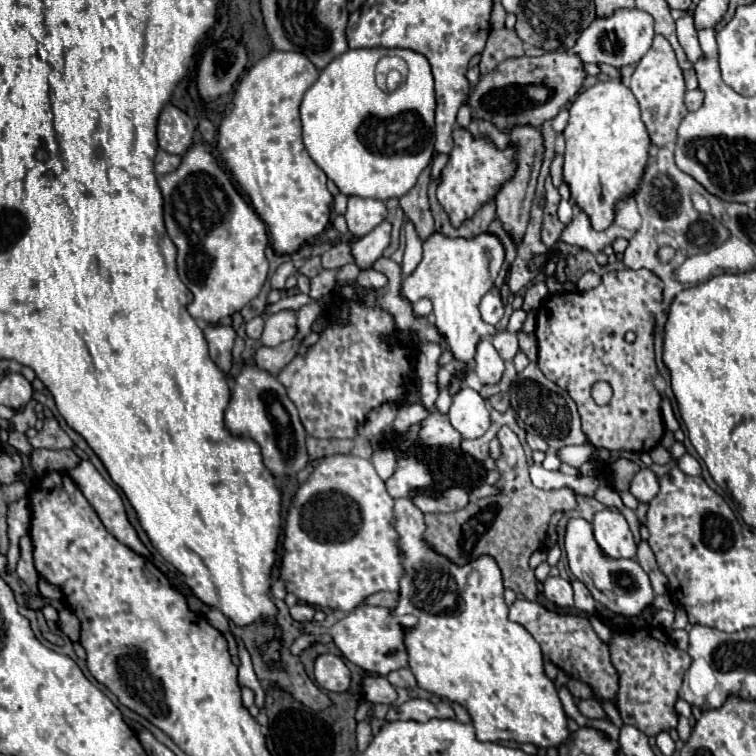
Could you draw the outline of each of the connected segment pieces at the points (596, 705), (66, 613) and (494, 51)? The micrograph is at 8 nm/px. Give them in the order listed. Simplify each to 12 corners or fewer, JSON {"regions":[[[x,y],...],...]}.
{"regions":[[[594,698],[576,700],[578,710],[588,718],[606,718]],[[70,610],[60,612],[60,630],[78,640],[80,622]],[[508,28],[492,30],[480,74],[502,60],[524,56],[522,40]]]}

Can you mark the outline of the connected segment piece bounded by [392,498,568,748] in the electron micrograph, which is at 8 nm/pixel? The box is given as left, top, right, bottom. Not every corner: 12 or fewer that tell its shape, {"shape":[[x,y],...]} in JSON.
{"shape":[[394,502],[392,614],[418,686],[482,742],[552,748],[566,714],[502,572],[430,550]]}

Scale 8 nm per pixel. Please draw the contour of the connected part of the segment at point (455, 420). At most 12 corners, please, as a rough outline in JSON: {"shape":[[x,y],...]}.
{"shape":[[468,386],[452,396],[448,416],[466,440],[490,426],[486,400]]}

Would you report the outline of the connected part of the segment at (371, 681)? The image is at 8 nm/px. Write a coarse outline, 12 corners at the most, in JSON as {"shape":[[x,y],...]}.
{"shape":[[364,676],[360,690],[372,704],[392,704],[396,690],[386,676]]}

